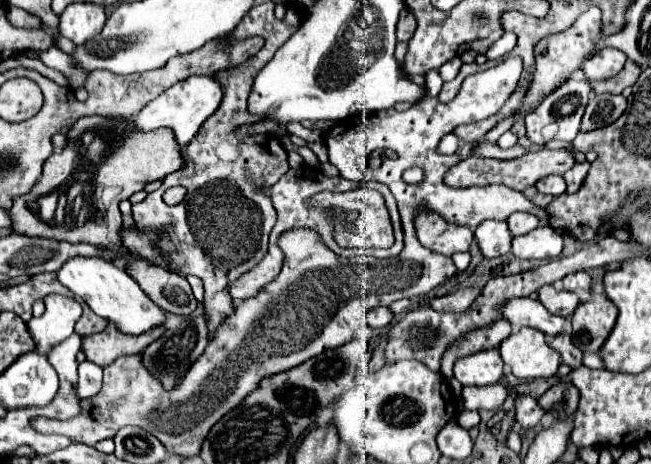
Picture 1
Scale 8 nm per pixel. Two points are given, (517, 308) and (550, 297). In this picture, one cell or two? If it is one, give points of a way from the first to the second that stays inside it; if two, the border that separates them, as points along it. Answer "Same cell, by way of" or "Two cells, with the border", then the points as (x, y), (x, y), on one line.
Two cells, with the border (536, 296), (538, 300), (541, 301), (541, 303), (553, 315), (560, 315), (561, 317), (569, 319)

